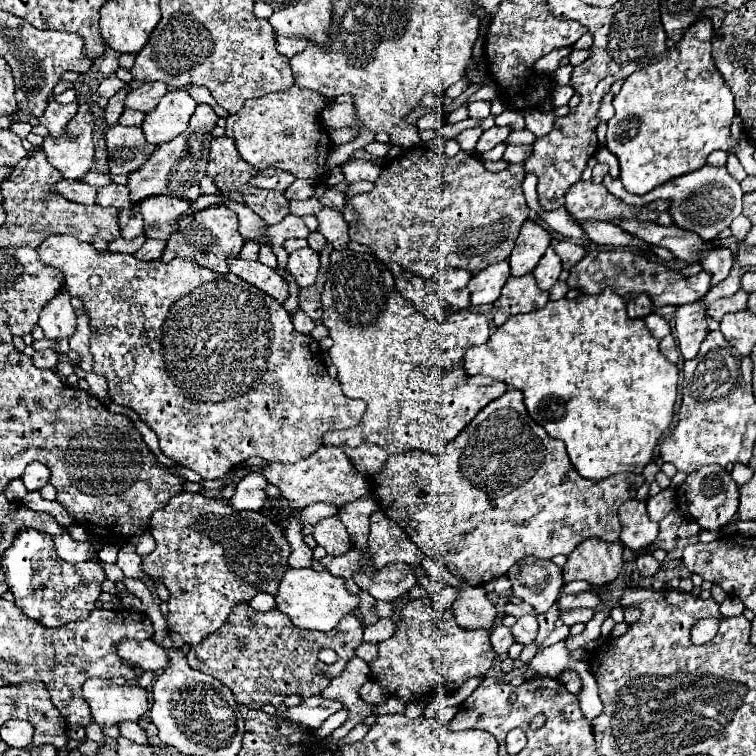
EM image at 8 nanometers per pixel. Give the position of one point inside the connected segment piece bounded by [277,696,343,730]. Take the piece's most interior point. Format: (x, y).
(312, 712)

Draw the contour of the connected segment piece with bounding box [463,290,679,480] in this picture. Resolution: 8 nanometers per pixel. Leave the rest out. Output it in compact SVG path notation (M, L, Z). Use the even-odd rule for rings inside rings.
M603 290L597 296L589 296L589 294L581 294L575 300L557 300L557 302L549 302L545 308L535 310L531 314L517 314L513 316L509 322L505 322L503 326L497 328L497 332L489 338L487 344L483 346L473 346L467 350L465 354L465 374L467 376L477 376L477 374L485 374L491 376L495 380L505 382L509 388L521 390L523 398L525 398L525 408L531 414L531 418L541 424L547 434L551 438L563 440L569 452L569 458L573 462L573 466L577 468L577 472L589 480L605 480L607 476L613 474L621 474L621 472L633 472L633 474L641 474L643 468L653 460L653 450L657 440L661 438L661 434L669 428L671 420L673 420L673 404L675 404L675 392L677 392L677 382L679 382L679 370L673 362L669 362L661 350L659 350L659 340L651 336L649 328L645 326L643 320L631 320L625 312L627 304L621 296L617 296L613 290Z

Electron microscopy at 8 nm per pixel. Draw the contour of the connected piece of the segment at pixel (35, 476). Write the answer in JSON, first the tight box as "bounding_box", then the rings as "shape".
{"bounding_box":[21,462,49,492],"shape":[[[31,462],[23,476],[21,476],[25,488],[31,492],[31,490],[41,490],[47,482],[49,482],[49,468],[45,468],[45,464],[39,464],[39,462]]]}

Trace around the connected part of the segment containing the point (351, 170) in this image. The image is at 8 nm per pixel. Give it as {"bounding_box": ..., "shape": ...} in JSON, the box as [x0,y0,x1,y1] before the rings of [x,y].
{"bounding_box":[343,158,381,182],"shape":[[[351,158],[343,164],[343,176],[347,182],[357,182],[357,180],[375,182],[379,178],[379,172],[381,172],[381,166],[369,162],[369,160]]]}

